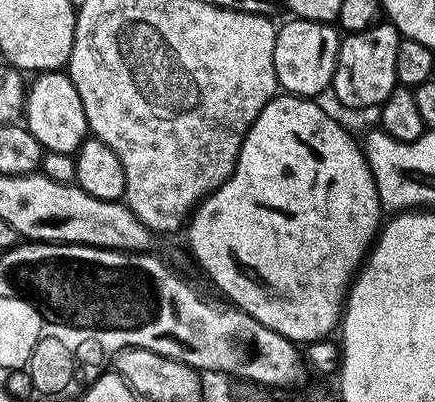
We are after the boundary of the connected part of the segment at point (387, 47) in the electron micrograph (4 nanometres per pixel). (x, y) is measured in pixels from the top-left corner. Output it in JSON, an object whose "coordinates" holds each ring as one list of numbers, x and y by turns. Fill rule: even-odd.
{"coordinates":[[383,20,356,34,347,34,339,43,337,68,330,89,335,90,335,98,351,110,367,110,370,106,381,107,388,101,390,93,397,88,397,44,401,35,398,28]]}

